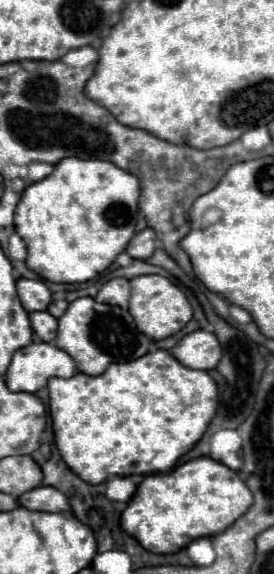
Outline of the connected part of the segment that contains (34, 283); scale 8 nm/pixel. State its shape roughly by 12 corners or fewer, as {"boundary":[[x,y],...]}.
{"boundary":[[20,278],[18,298],[28,312],[46,310],[52,302],[42,280]]}

